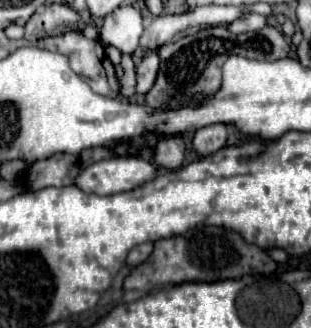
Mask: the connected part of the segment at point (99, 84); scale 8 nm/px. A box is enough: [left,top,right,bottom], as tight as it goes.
[57,32,119,98]

